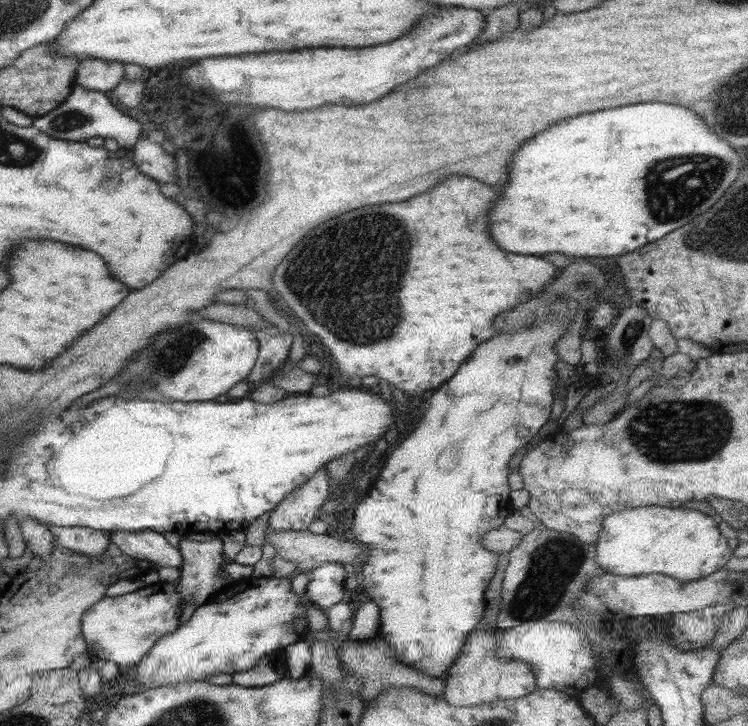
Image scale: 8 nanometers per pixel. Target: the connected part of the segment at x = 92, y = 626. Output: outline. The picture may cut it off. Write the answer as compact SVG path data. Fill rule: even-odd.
M157 582L141 589L115 597L103 597L90 606L81 616L81 632L91 659L103 659L114 662L121 672L127 673L146 655L148 648L164 634L179 627L182 611L182 598L177 592L177 584Z

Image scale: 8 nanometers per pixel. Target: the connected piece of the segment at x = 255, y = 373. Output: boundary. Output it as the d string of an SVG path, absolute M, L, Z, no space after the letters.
M252 325L245 329L249 329L255 335L259 347L257 360L245 378L246 382L258 382L261 378L274 376L274 372L288 358L290 333L267 334L261 328Z

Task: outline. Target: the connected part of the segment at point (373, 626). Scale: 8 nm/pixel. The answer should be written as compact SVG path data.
M364 602L355 612L353 623L346 629L349 640L365 642L379 636L379 607L374 602Z

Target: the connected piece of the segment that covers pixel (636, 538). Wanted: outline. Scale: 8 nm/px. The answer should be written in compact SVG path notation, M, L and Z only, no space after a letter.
M645 506L629 508L627 511L613 513L603 519L595 545L596 563L607 573L615 576L643 576L653 573L670 576L676 581L692 581L703 578L724 568L731 558L732 550L727 539L717 529L717 519L693 509Z

